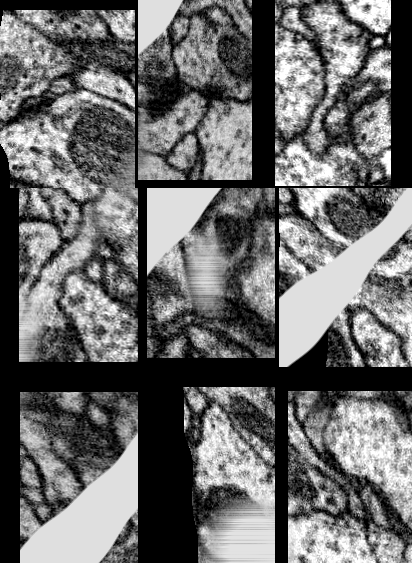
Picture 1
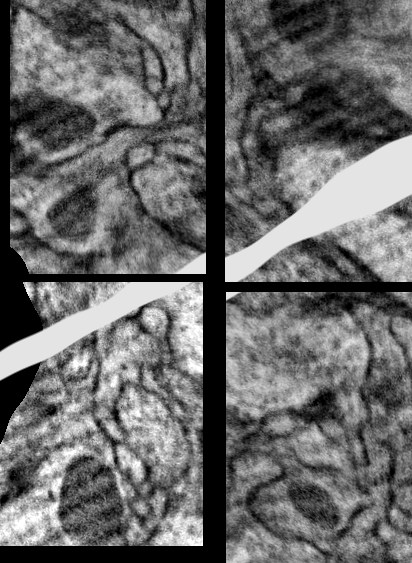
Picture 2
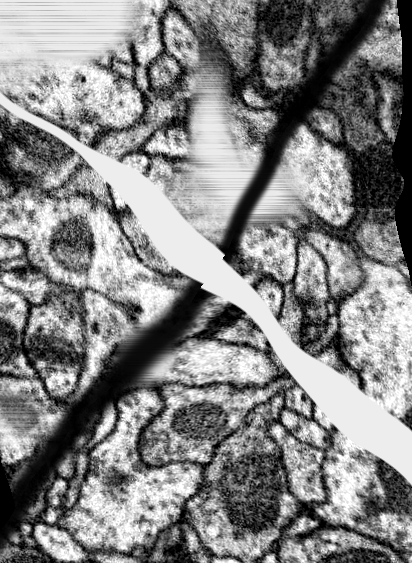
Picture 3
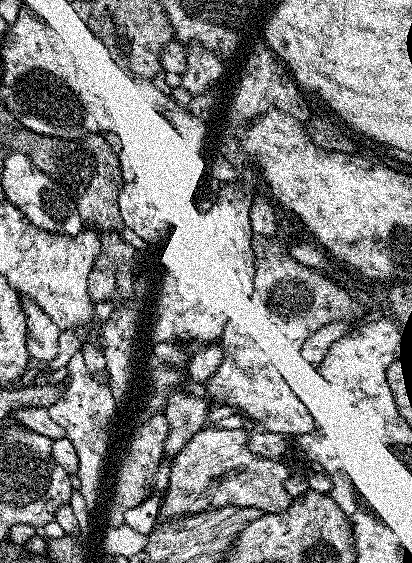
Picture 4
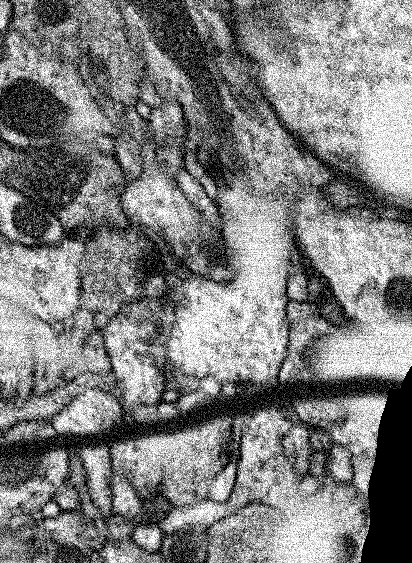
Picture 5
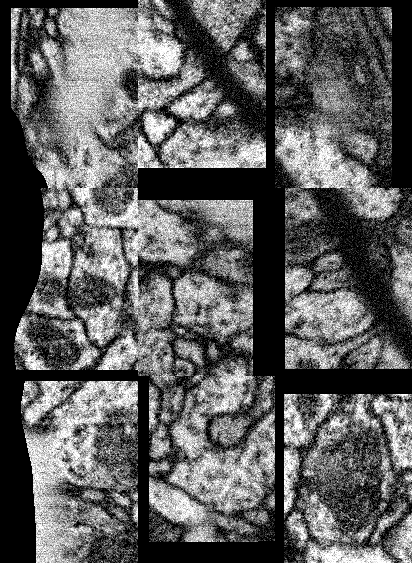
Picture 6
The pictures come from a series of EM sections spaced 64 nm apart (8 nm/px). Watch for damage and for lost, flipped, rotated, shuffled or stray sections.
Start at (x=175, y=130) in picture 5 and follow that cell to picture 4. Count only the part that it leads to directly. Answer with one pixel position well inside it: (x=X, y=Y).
(x=204, y=73)

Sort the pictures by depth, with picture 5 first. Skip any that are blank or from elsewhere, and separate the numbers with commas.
5, 4, 1, 2, 3, 6

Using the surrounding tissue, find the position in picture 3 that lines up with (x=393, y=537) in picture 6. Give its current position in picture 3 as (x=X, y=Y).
(x=295, y=554)

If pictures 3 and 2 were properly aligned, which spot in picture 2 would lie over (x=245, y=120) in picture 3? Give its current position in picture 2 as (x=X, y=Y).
(x=258, y=134)

